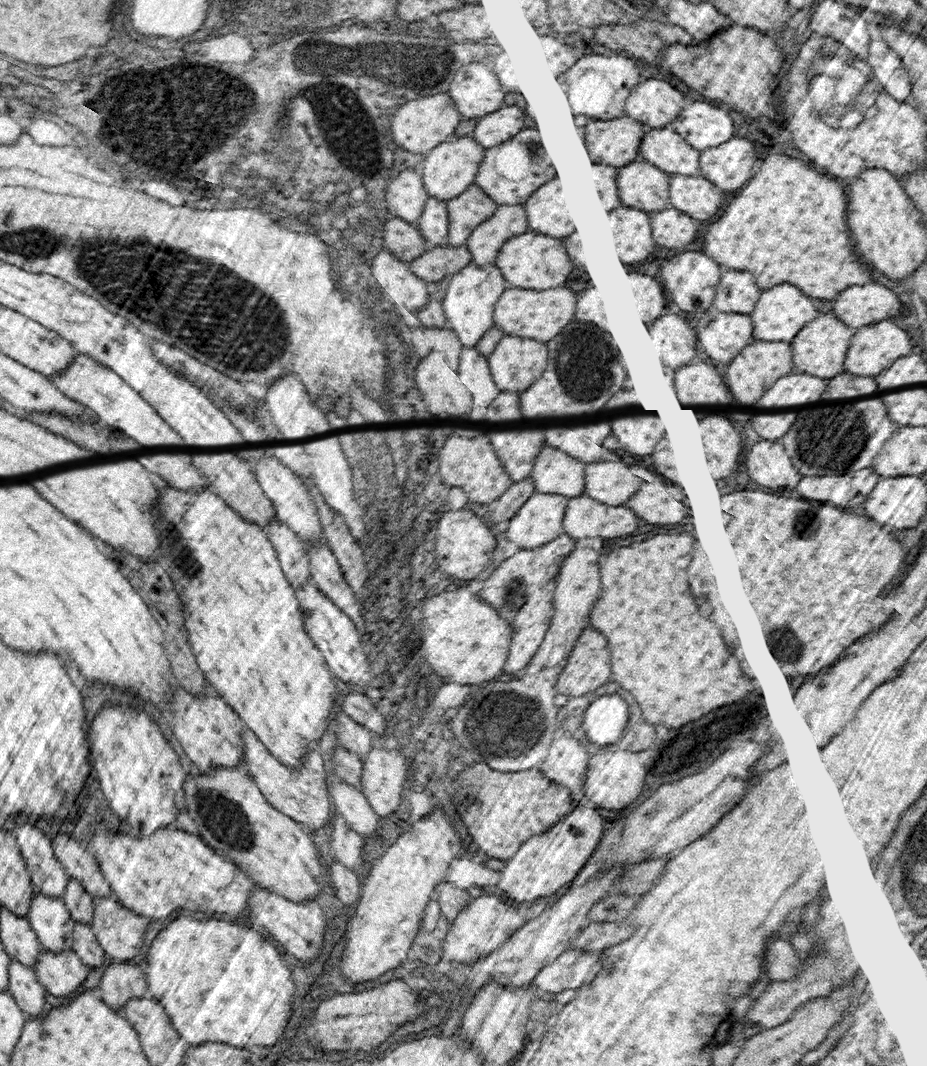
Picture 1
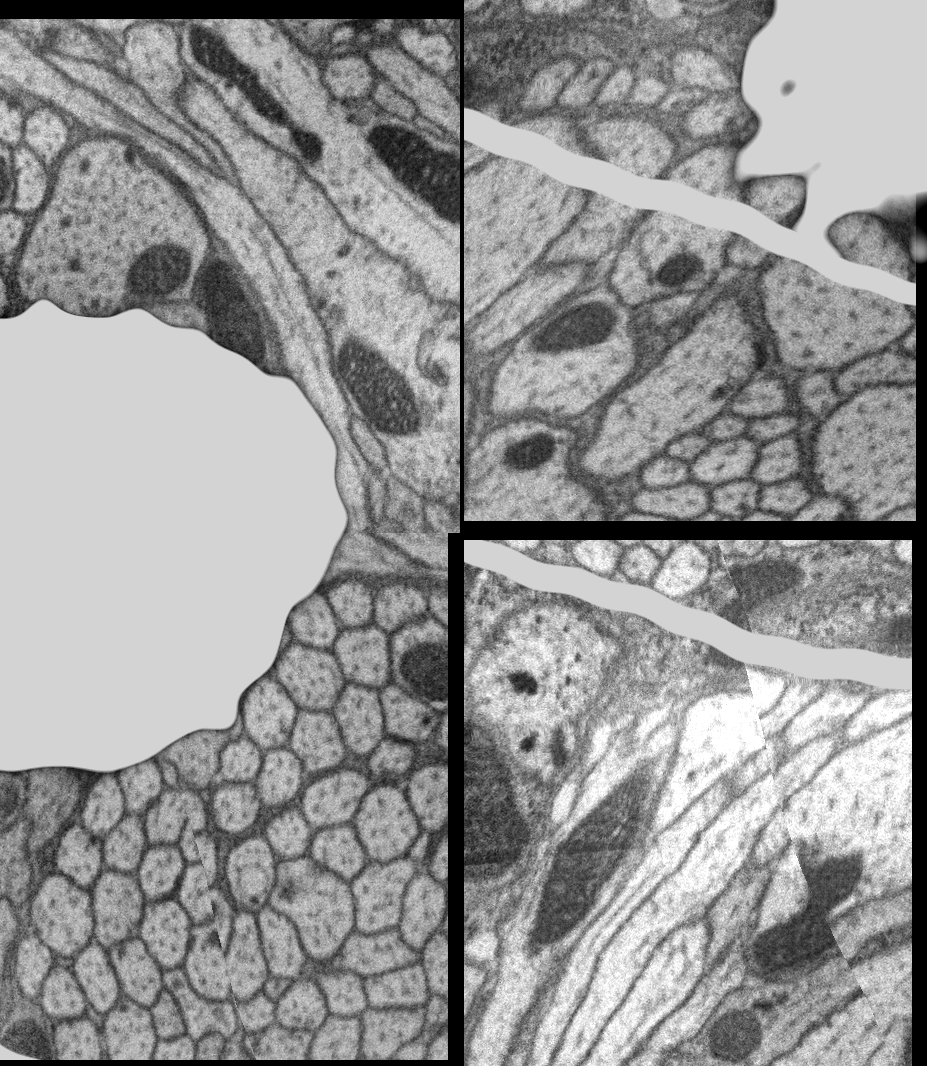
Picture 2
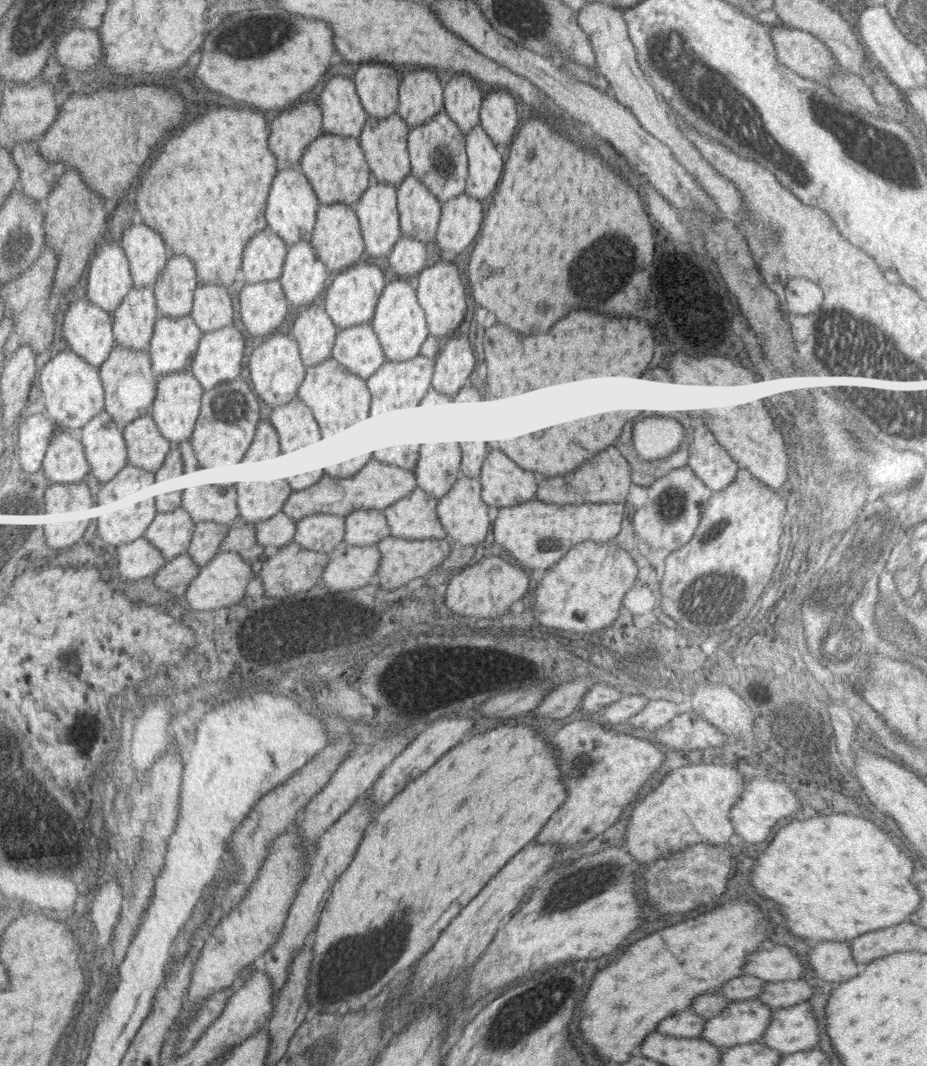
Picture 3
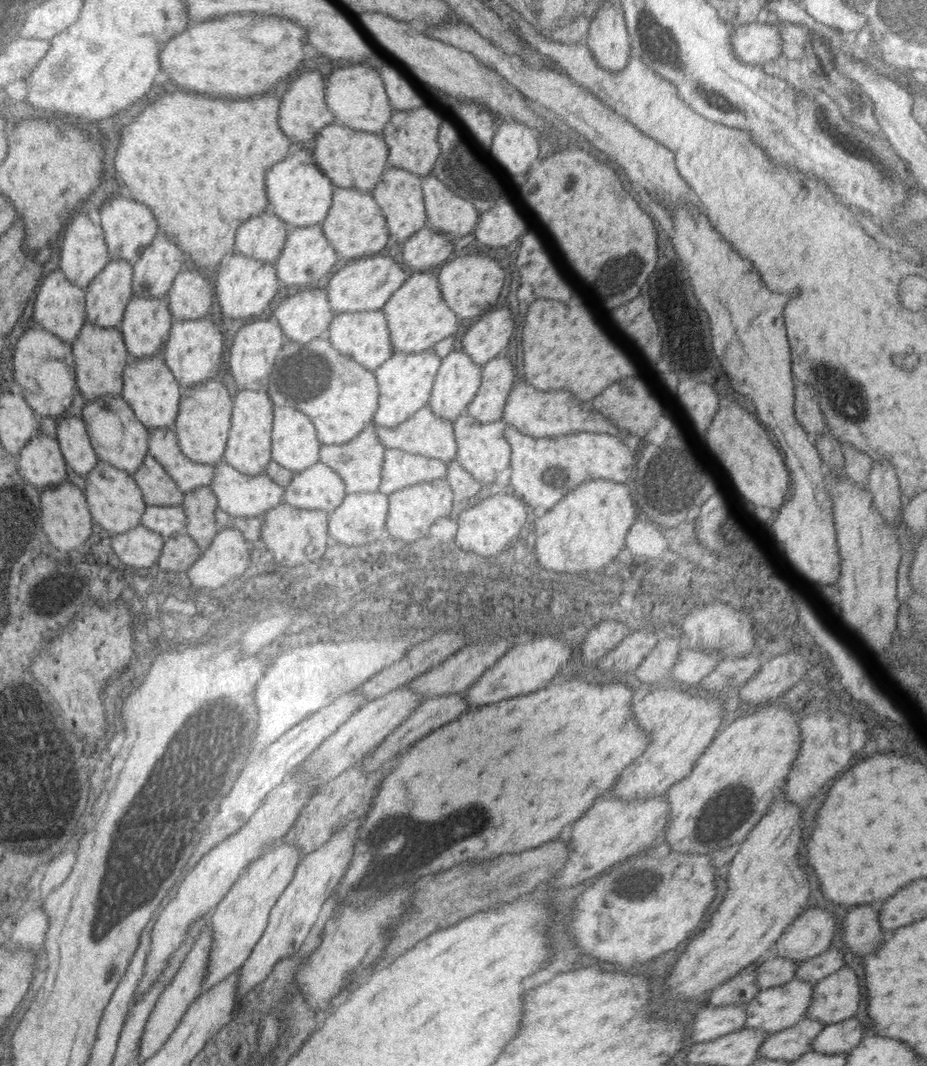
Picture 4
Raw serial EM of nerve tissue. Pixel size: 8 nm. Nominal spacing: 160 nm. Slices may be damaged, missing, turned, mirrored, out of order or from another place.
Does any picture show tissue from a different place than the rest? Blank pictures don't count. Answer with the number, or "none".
none

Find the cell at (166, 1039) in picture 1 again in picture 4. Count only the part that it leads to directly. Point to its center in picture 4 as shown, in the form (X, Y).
(918, 900)

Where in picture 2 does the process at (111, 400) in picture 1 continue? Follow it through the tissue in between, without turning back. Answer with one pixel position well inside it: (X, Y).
(672, 972)

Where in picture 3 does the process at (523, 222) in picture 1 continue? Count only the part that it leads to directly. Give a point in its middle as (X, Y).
(206, 503)

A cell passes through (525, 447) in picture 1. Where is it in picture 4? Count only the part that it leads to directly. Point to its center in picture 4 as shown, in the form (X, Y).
(401, 469)

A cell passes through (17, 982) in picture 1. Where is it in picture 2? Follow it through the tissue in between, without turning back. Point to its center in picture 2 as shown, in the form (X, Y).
(785, 498)

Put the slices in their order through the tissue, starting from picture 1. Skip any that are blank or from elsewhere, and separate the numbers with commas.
1, 4, 2, 3

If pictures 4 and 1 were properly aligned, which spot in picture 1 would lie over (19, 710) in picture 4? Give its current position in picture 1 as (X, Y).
(217, 100)

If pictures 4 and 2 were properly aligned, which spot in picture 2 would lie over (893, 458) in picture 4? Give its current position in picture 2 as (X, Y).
(428, 455)

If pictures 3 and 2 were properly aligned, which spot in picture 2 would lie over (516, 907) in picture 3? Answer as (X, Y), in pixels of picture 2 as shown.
(484, 362)

